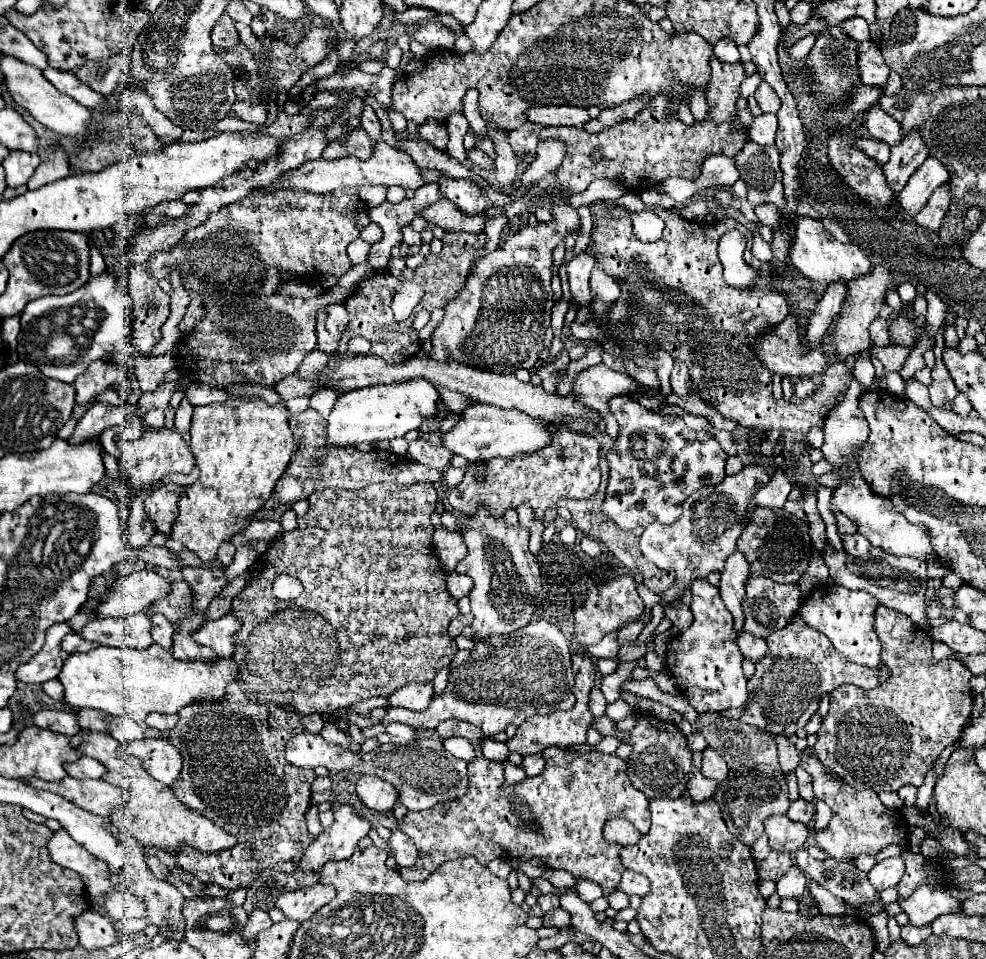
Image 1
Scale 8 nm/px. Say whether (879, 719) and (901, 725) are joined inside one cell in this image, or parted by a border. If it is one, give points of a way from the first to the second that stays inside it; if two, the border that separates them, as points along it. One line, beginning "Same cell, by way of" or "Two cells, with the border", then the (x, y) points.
Same cell, by way of (890, 725)

